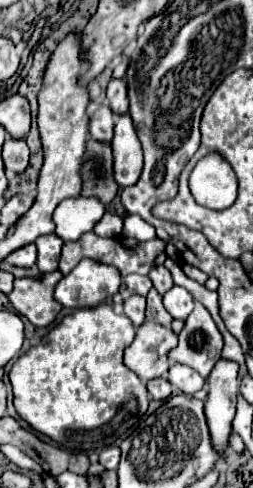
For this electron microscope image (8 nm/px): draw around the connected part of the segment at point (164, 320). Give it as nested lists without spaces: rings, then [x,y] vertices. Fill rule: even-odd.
[[[150,289],[148,293],[148,307],[146,307],[146,321],[156,321],[164,327],[170,327],[172,317],[162,305],[162,295],[156,289]]]

